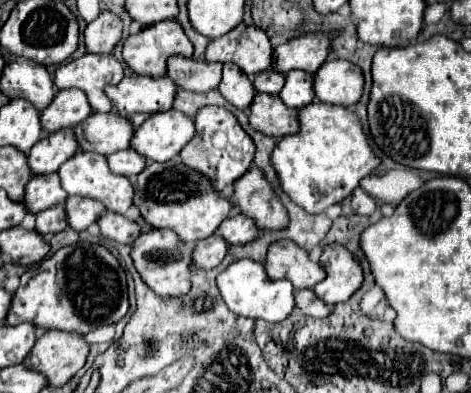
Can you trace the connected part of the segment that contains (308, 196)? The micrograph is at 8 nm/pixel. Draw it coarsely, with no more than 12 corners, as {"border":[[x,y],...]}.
{"border":[[313,100],[271,152],[307,214],[379,166],[359,118]]}

